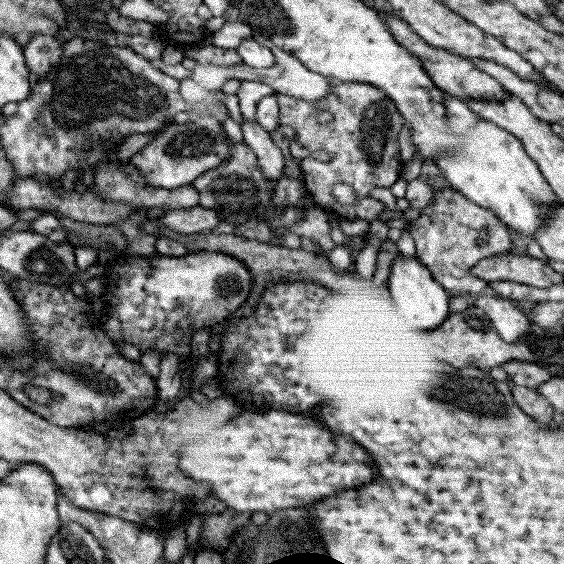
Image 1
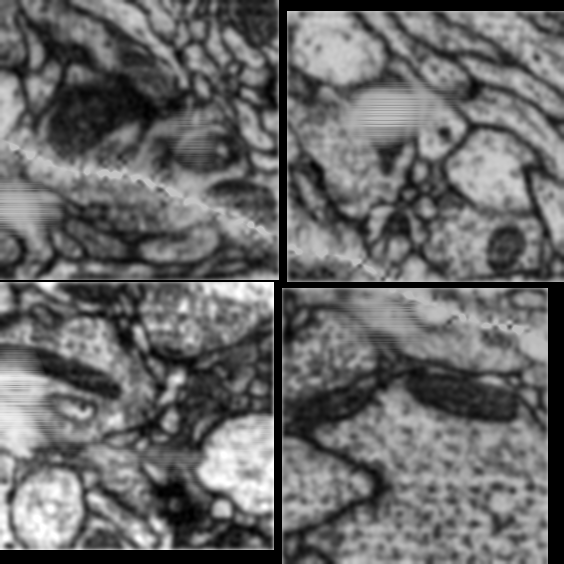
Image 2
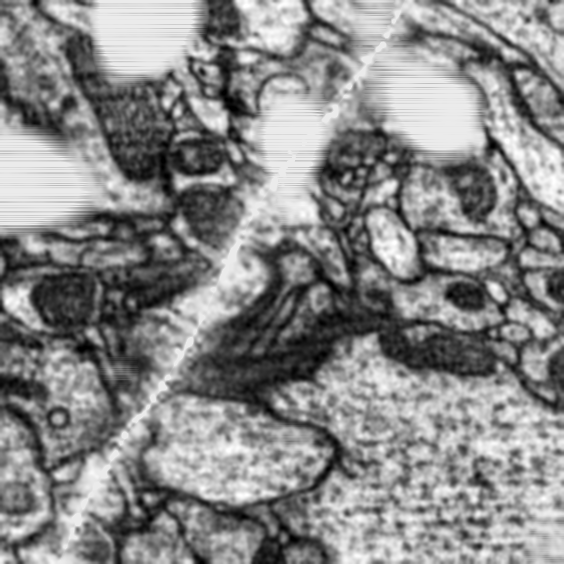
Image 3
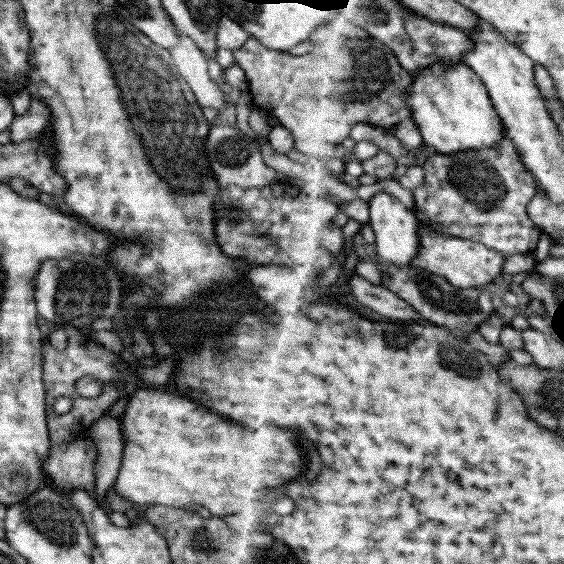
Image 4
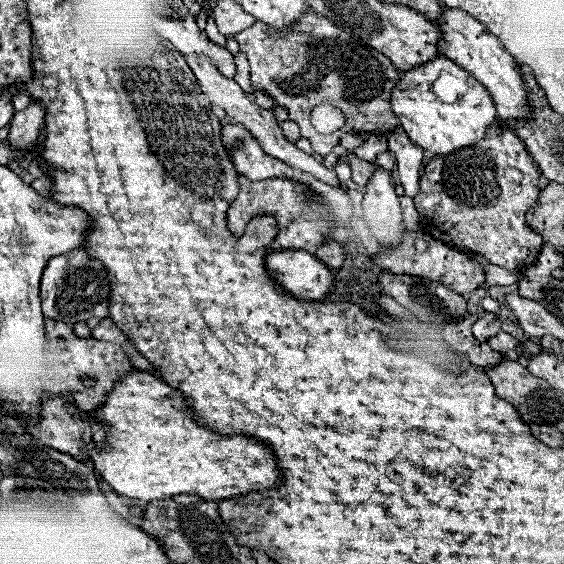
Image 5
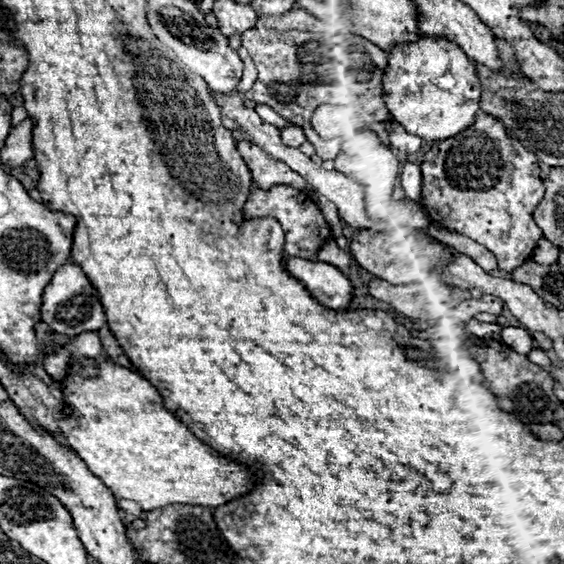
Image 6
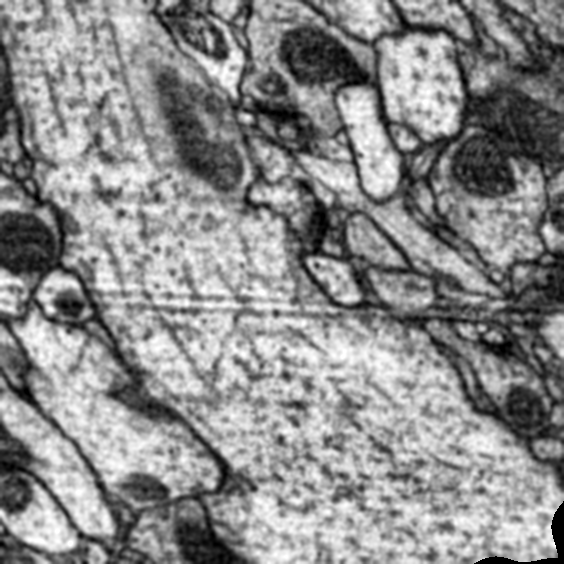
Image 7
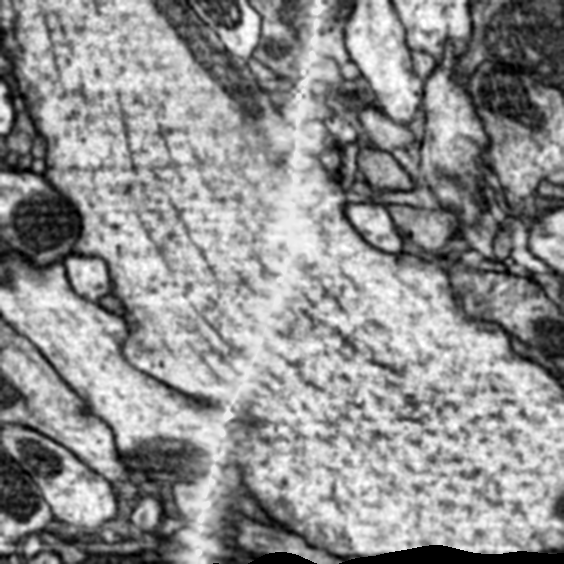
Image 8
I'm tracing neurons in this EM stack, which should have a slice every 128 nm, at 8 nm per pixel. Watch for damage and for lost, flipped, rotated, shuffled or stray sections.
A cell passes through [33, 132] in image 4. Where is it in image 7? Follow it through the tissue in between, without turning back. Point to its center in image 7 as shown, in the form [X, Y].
[9, 148]

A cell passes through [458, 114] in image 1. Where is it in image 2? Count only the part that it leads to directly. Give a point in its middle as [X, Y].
[440, 129]

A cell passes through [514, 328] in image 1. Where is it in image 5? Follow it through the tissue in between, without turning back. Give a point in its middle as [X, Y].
[546, 365]

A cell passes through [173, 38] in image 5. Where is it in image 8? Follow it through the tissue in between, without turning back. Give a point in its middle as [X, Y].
[224, 10]

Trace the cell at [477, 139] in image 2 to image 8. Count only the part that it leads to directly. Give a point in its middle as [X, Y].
[433, 1]

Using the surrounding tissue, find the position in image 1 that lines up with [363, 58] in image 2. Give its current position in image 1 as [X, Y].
[353, 38]

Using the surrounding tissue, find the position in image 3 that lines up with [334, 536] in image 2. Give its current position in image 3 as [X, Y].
[323, 506]

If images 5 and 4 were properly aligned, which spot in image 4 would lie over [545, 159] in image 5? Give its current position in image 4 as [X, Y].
[547, 149]

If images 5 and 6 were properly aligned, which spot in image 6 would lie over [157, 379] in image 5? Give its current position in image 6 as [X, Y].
[159, 387]

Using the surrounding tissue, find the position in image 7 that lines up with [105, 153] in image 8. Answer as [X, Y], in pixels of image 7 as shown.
[85, 177]

